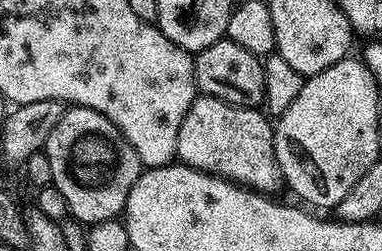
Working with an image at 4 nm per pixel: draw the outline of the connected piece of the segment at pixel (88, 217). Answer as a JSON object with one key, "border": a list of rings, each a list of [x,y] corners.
{"border":[[[81,105],[65,108],[62,119],[58,119],[54,131],[50,131],[48,142],[44,144],[42,152],[50,159],[52,184],[58,191],[62,191],[69,214],[73,218],[76,216],[81,221],[81,226],[111,221],[123,214],[124,204],[128,202],[134,183],[140,178],[142,166],[134,147],[130,147],[130,143],[120,134],[118,127],[114,127],[114,123],[106,119],[106,115]]]}

